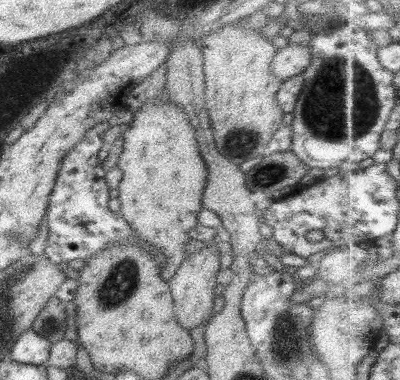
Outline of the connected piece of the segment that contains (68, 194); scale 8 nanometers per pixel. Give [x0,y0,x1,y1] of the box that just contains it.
[44,121,165,270]

